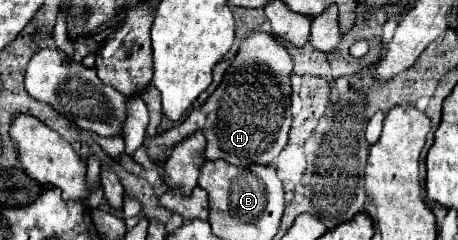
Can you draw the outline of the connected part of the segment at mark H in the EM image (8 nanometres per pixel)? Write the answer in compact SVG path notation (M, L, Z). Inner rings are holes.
M254 29L240 45L236 57L226 69L222 83L206 99L206 103L192 111L184 123L174 129L156 135L148 143L148 155L152 161L164 151L202 129L206 135L206 159L224 159L232 165L274 165L280 151L286 147L292 125L292 67L294 61L286 47L262 29Z

